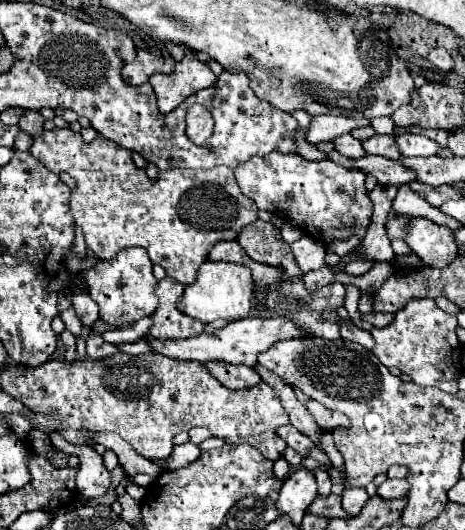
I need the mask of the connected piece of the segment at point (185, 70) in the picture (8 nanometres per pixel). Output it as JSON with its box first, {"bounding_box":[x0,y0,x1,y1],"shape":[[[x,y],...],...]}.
{"bounding_box":[150,54,216,114],"shape":[[[186,54],[184,60],[176,62],[170,76],[156,74],[150,80],[150,84],[154,84],[154,92],[158,96],[158,108],[162,114],[172,112],[188,96],[192,96],[202,88],[210,88],[214,82],[216,82],[214,72],[192,54]]]}

